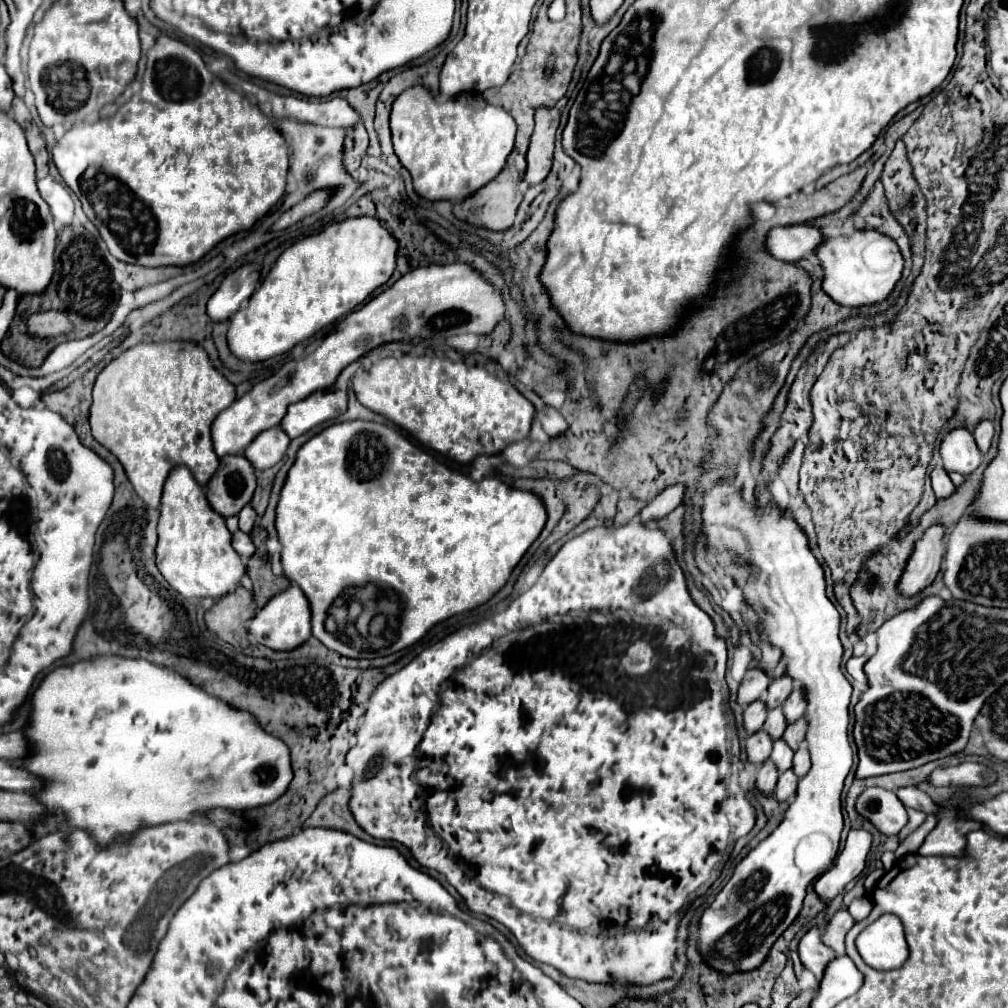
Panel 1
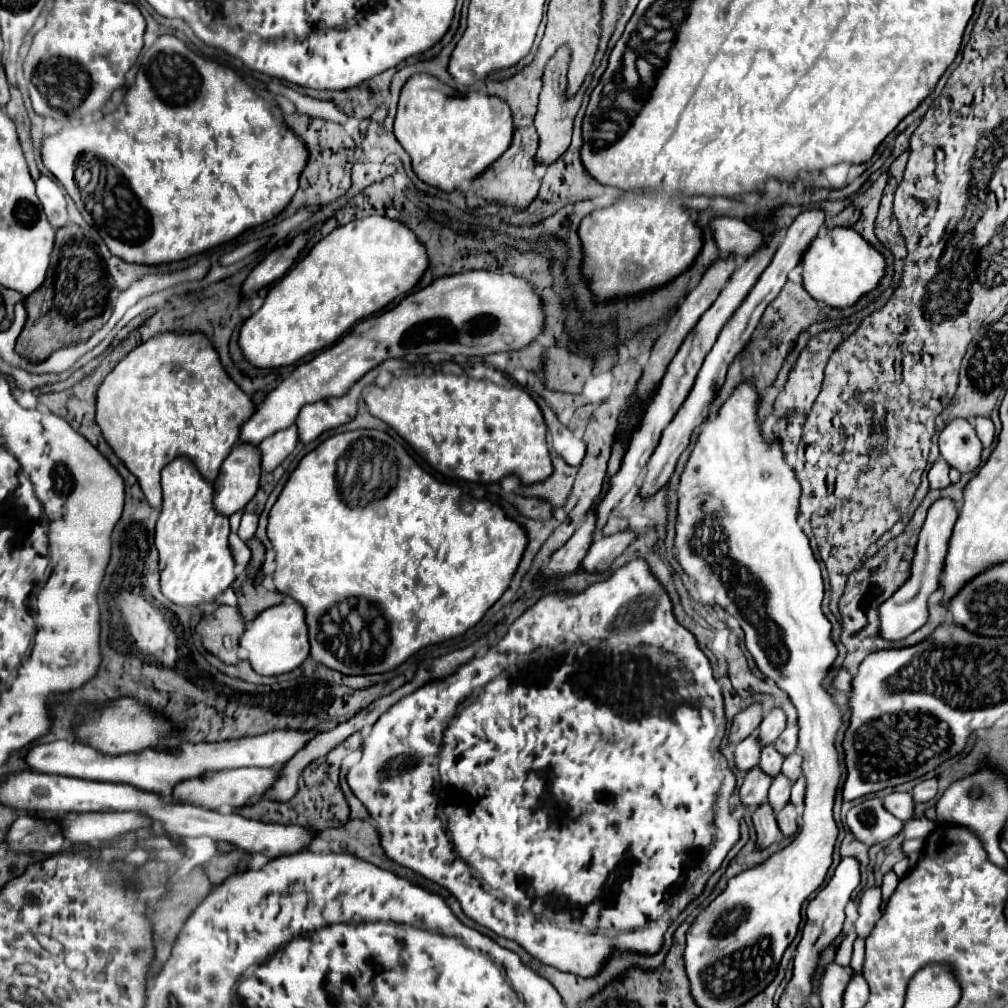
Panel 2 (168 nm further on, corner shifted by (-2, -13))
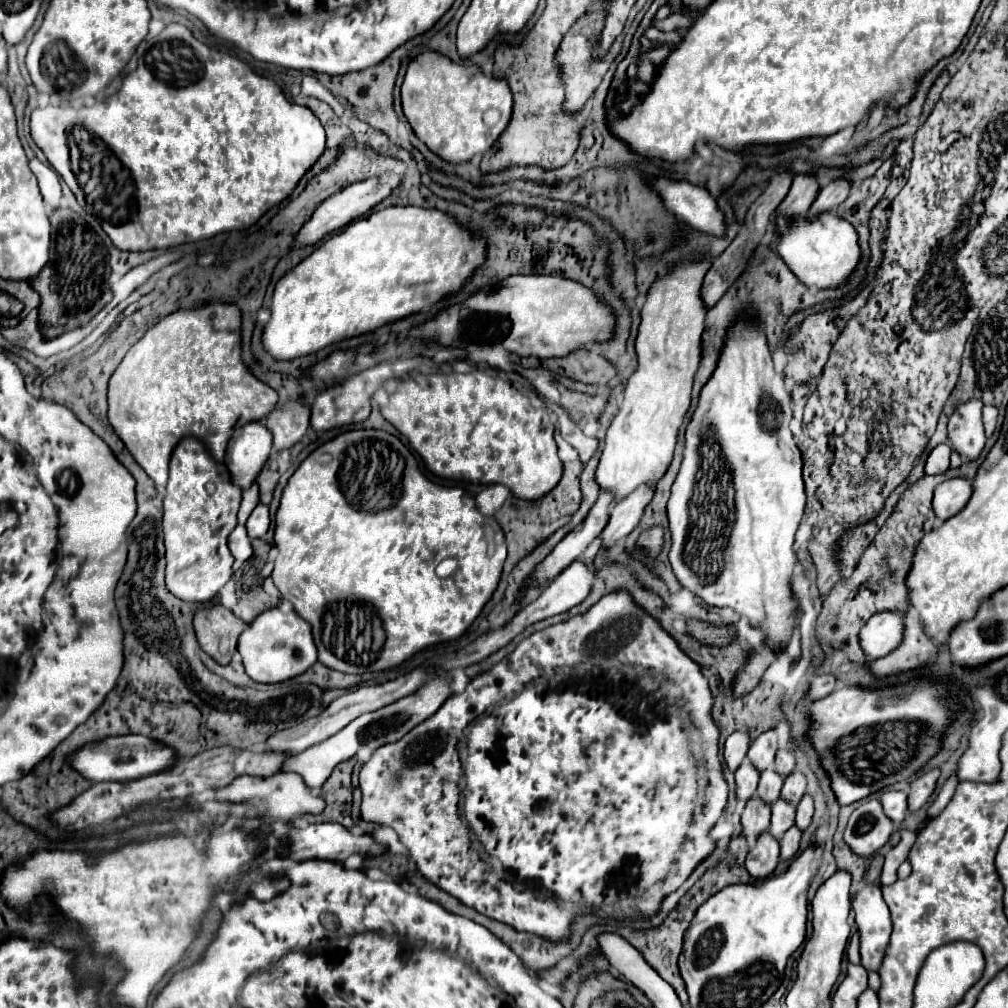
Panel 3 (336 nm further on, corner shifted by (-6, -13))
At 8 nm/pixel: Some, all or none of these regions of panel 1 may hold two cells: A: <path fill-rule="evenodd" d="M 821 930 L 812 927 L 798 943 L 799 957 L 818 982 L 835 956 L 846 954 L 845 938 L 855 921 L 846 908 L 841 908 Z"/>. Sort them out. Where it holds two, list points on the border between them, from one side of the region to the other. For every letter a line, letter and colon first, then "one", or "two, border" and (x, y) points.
A: two, border (821, 930), (820, 941), (828, 946), (836, 955)

